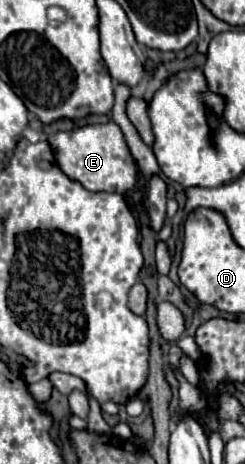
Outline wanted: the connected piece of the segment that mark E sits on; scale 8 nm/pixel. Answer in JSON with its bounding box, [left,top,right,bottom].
[49,121,135,193]

